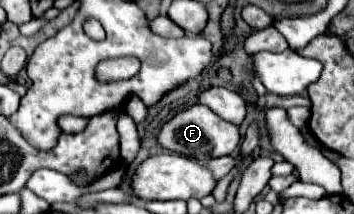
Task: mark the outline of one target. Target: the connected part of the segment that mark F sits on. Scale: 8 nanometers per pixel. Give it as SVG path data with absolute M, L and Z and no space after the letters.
M197 103L191 107L185 107L183 111L179 111L175 115L175 119L171 119L169 123L165 123L159 131L159 145L165 149L171 149L175 153L193 157L193 159L205 159L205 157L223 157L229 155L237 149L239 145L239 127L221 119L219 115L215 115L209 107Z

